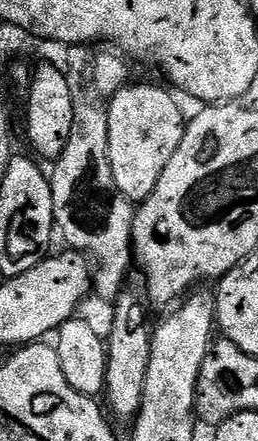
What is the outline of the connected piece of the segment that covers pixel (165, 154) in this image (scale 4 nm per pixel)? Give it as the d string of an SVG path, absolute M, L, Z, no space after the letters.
M137 81L109 96L105 110L108 119L108 161L111 162L116 189L137 205L152 193L152 189L156 189L156 181L160 181L164 165L168 165L168 161L172 161L172 153L180 149L187 116L182 116L177 101L164 88Z

